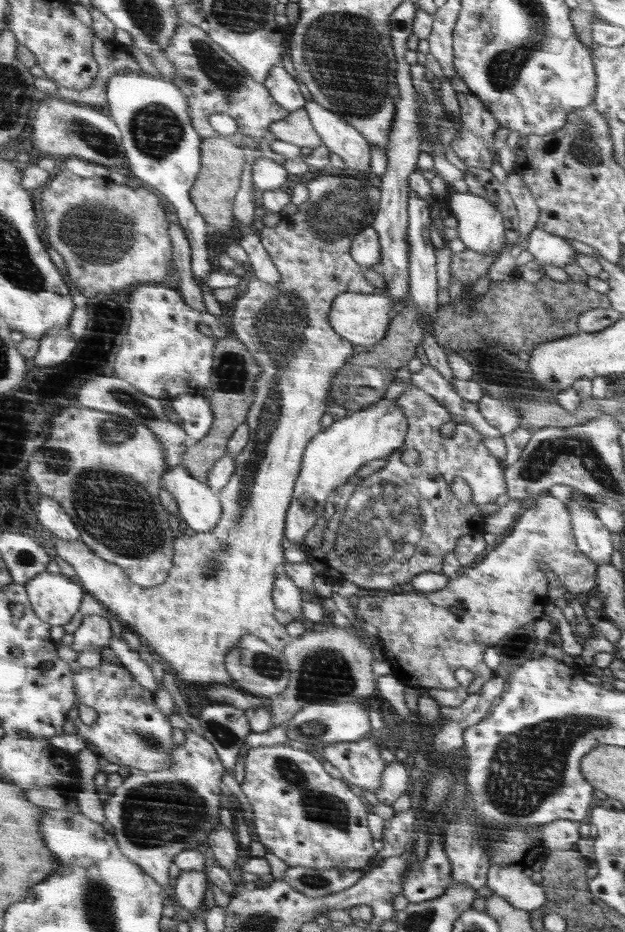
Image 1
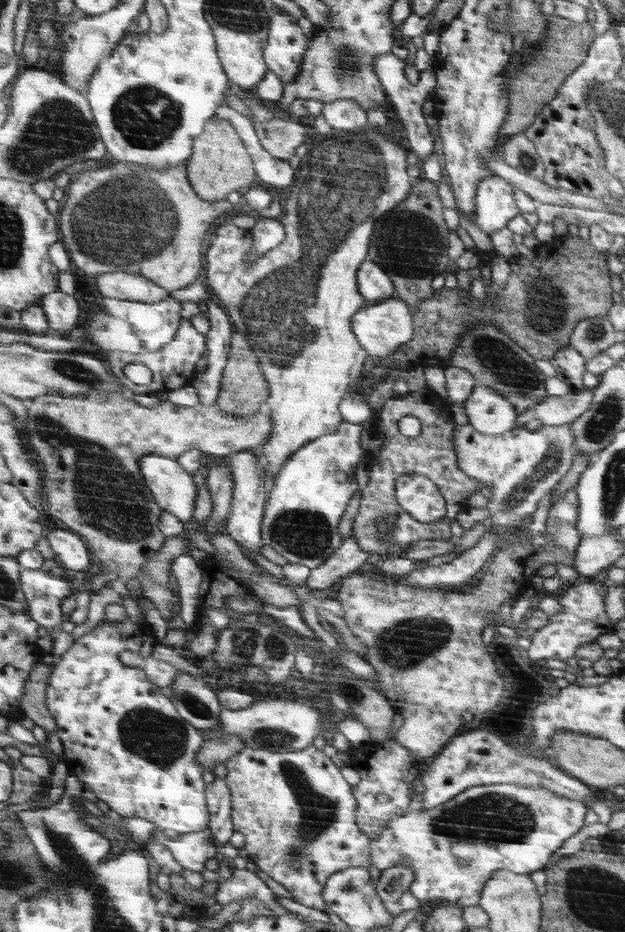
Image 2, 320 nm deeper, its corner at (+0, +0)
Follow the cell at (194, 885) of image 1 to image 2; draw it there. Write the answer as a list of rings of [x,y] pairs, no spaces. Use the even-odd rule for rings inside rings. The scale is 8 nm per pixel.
[[[208,826],[195,833],[179,835],[175,840],[166,837],[162,830],[155,832],[155,842],[163,844],[182,868],[202,872],[206,862],[217,856],[215,840]]]

